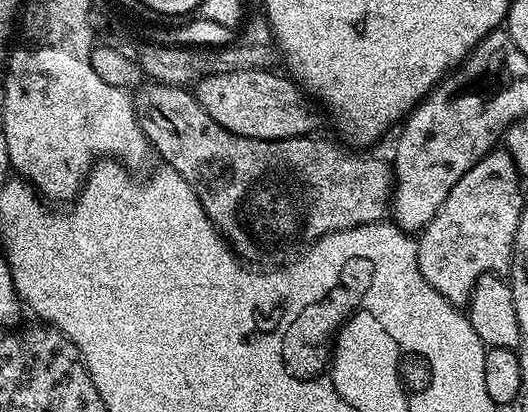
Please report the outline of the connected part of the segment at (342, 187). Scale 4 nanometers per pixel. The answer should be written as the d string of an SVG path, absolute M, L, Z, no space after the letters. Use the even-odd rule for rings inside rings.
M144 81L137 91L134 91L134 102L137 112L145 120L153 119L156 127L160 131L164 131L160 135L160 139L164 143L155 144L154 151L161 155L163 162L167 166L172 167L182 176L185 181L194 189L194 193L198 197L198 201L202 201L202 209L206 209L206 217L210 217L210 221L216 226L216 230L220 232L220 236L224 238L225 243L236 252L237 256L245 264L260 265L256 263L276 263L272 265L284 265L289 262L297 254L296 246L309 235L309 240L315 241L329 235L331 231L345 231L351 227L361 227L367 223L381 222L389 214L390 200L392 198L392 188L394 186L394 171L391 166L388 167L380 159L375 159L372 155L355 155L347 146L339 147L336 143L327 143L324 139L316 139L317 137L301 137L299 139L255 139L254 137L242 137L230 133L226 129L222 129L222 125L218 125L218 121L214 121L214 117L210 117L210 113L206 113L206 109L202 109L202 105L196 99L195 94L191 90L183 87L171 87L165 83L154 83Z

